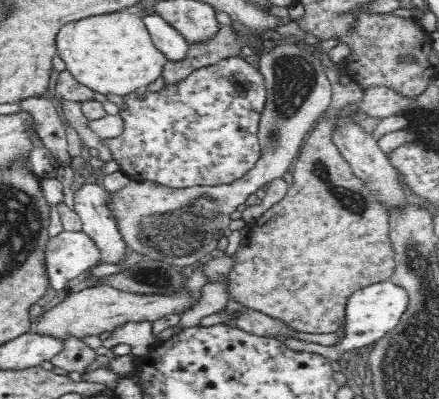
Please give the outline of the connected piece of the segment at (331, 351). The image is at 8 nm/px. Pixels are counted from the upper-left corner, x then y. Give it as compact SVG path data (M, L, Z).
M389 280L380 283L371 283L370 285L367 285L366 287L355 291L355 293L349 299L346 307L346 319L344 319L344 337L340 343L324 346L318 343L303 341L299 339L296 339L296 341L290 341L290 343L284 343L284 341L280 342L286 345L288 349L292 349L294 351L318 353L319 355L324 355L325 357L338 361L338 359L345 351L352 352L352 350L361 350L362 347L376 342L385 333L388 333L388 331L394 329L394 327L398 325L398 322L400 321L402 315L406 313L406 310L409 306L409 300L409 294L404 289L404 287L400 286L400 284L391 283Z

